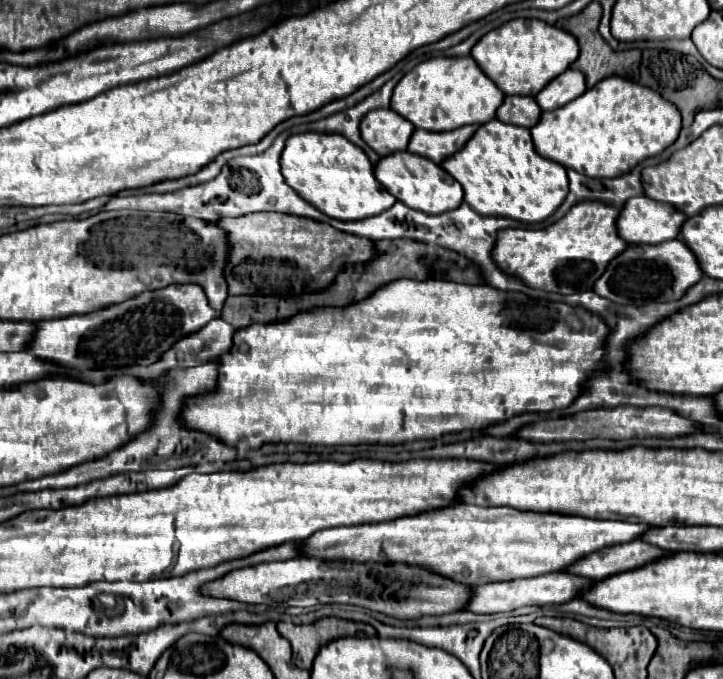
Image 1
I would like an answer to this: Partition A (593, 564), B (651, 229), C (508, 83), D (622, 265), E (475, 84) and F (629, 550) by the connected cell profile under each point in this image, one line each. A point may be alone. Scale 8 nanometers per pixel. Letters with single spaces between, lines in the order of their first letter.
A F
B
C
D
E

